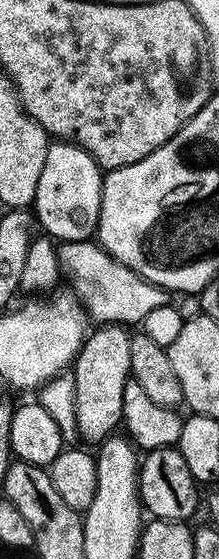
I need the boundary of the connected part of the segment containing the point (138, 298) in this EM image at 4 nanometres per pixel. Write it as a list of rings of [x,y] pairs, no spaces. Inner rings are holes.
[[[97,241],[58,242],[57,251],[61,273],[74,281],[73,289],[86,307],[87,315],[93,321],[95,318],[95,323],[134,328],[142,323],[148,312],[171,305],[171,291],[144,280],[144,276],[132,272],[132,268],[120,264]]]

